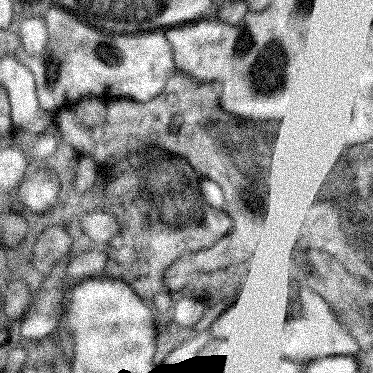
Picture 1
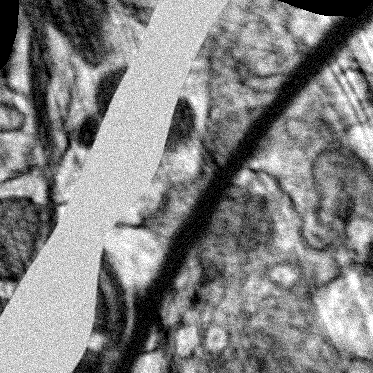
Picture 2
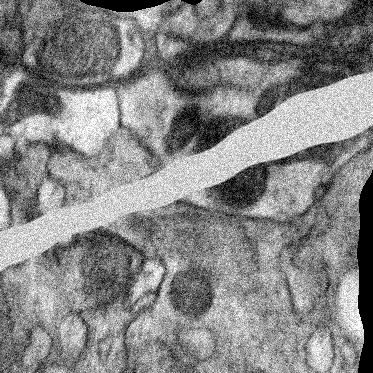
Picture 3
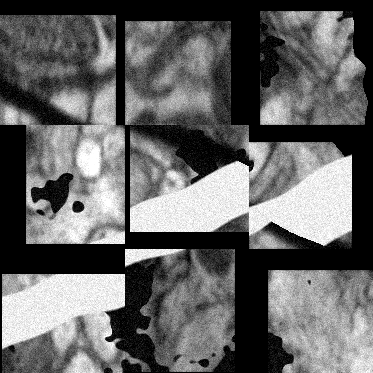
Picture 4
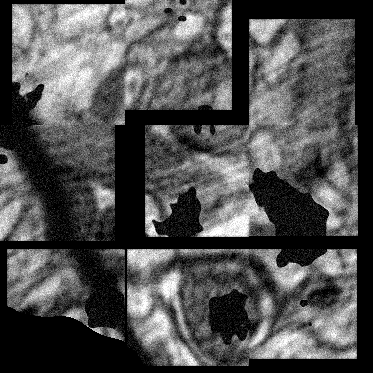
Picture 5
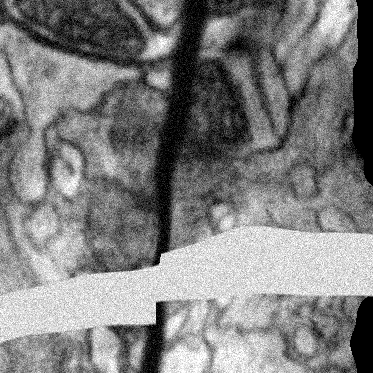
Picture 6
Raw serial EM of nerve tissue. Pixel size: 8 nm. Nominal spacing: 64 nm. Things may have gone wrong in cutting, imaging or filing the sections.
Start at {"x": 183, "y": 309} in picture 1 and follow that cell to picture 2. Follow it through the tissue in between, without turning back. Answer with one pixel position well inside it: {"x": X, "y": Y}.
{"x": 358, "y": 235}

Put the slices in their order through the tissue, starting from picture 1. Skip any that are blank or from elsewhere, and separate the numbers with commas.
1, 2, 3, 4, 5, 6

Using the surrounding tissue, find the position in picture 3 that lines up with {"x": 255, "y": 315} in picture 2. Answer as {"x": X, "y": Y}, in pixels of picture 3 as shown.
{"x": 42, "y": 329}

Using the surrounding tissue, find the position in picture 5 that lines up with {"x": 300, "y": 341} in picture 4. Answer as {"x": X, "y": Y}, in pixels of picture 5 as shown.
{"x": 87, "y": 13}

